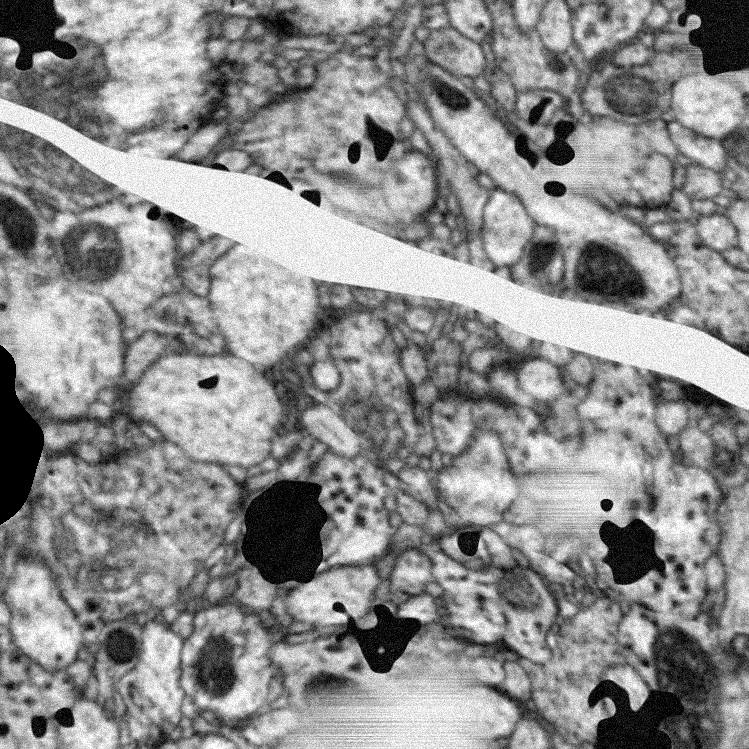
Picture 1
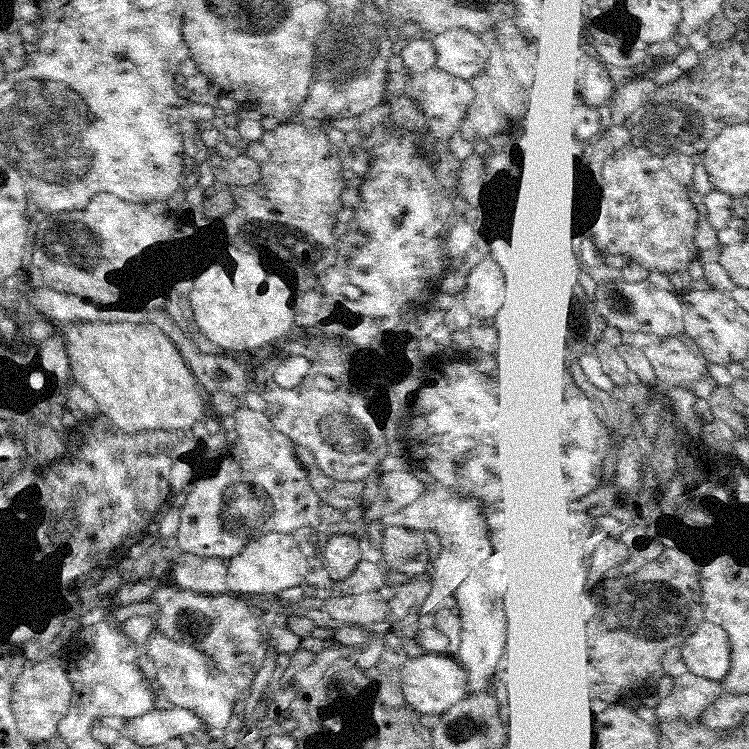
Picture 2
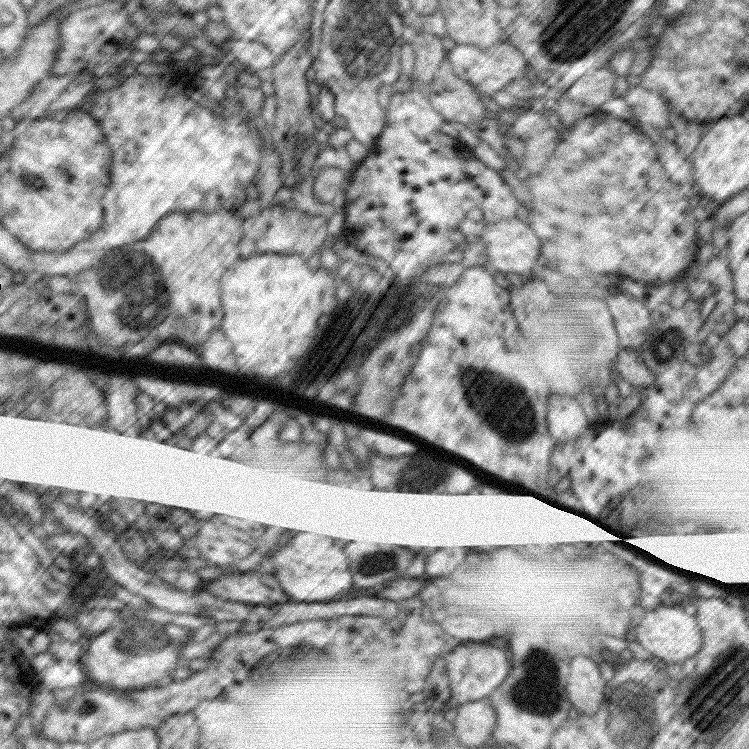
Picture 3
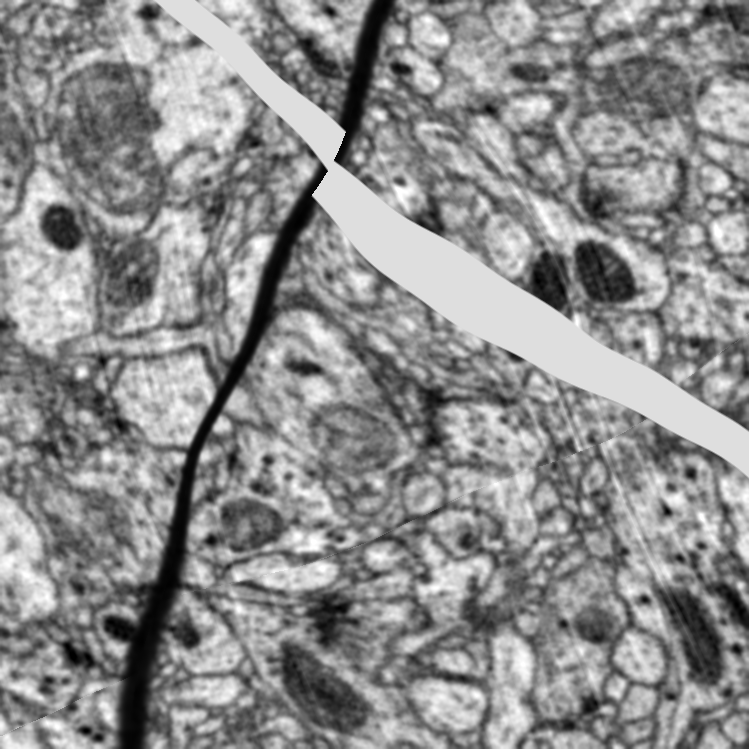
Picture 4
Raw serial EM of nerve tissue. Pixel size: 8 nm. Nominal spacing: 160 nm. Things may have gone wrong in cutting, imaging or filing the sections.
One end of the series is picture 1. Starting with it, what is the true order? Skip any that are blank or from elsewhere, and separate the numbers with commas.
1, 4, 2, 3

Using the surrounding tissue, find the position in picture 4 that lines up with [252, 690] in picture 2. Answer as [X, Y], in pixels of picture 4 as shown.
[265, 669]

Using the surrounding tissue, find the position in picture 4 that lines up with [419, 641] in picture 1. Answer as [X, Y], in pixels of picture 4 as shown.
[378, 624]

